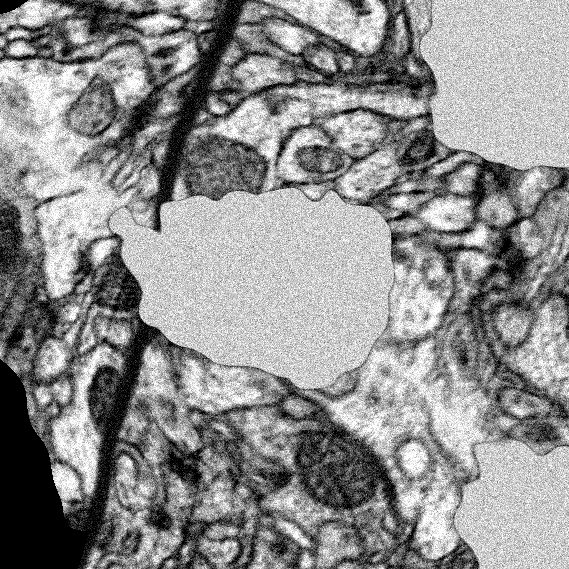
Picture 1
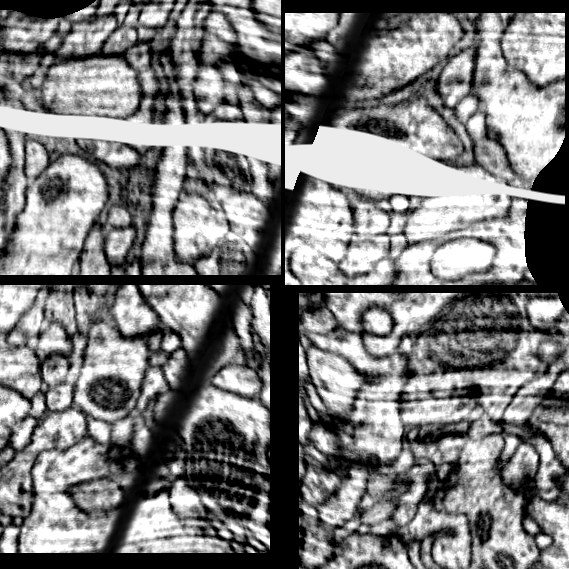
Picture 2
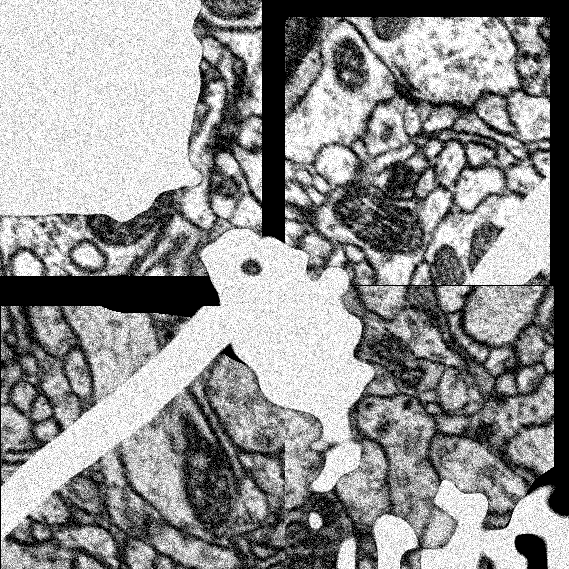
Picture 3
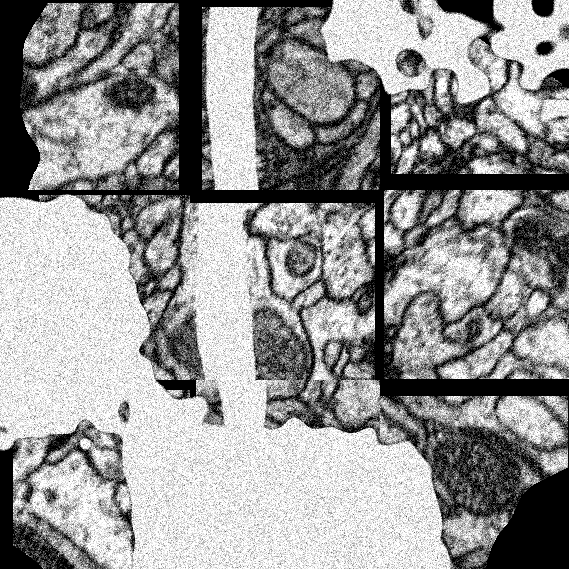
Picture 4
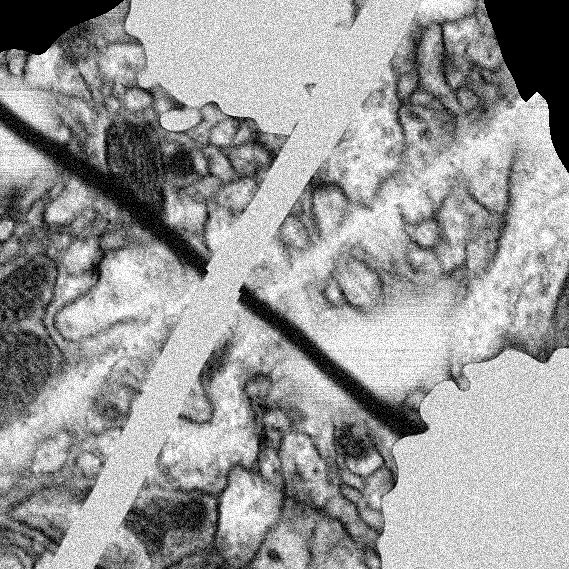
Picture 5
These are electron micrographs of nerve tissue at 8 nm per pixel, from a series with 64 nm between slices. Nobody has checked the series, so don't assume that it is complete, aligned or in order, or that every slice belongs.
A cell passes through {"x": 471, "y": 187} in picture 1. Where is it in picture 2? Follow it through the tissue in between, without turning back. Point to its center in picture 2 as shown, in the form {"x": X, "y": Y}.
{"x": 270, "y": 98}

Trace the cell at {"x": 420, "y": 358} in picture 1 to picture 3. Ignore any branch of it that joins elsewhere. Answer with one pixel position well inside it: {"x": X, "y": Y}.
{"x": 248, "y": 213}

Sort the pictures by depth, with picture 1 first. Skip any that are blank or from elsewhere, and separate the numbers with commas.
1, 2, 4, 5, 3

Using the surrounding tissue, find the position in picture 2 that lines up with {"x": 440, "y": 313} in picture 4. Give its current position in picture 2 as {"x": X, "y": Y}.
{"x": 329, "y": 260}

